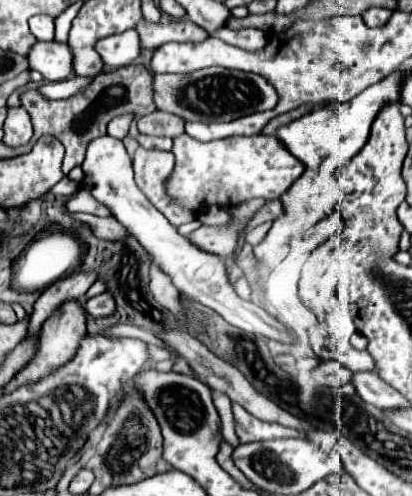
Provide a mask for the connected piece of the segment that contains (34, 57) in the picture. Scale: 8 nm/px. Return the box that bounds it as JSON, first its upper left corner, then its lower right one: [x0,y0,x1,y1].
[27,41,73,81]

